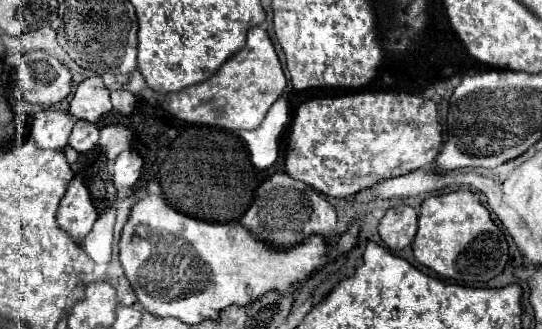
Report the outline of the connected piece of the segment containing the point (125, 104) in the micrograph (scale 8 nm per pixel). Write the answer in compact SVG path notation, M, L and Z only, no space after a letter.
M117 89L117 91L111 91L111 103L113 103L115 111L129 115L135 107L135 95L125 89Z

